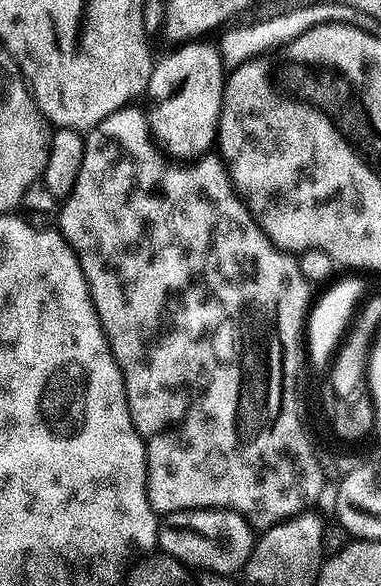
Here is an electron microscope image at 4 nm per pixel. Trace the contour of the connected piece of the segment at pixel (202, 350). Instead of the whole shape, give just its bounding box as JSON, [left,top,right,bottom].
[57,104,325,529]

